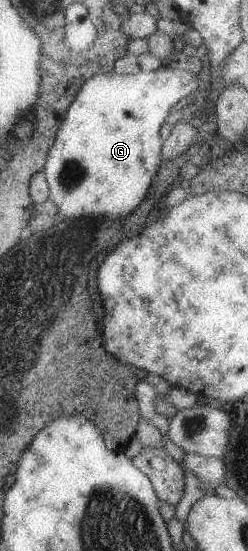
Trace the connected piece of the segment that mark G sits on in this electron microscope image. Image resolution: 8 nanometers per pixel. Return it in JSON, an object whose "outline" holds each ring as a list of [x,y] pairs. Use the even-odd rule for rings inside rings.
{"outline":[[[161,66],[152,72],[118,74],[113,71],[89,78],[78,91],[66,111],[56,138],[46,157],[43,171],[50,192],[49,197],[59,211],[59,217],[80,219],[81,215],[106,215],[121,219],[133,213],[152,186],[153,178],[163,162],[163,138],[159,129],[176,101],[195,92],[201,85],[200,73]]]}

